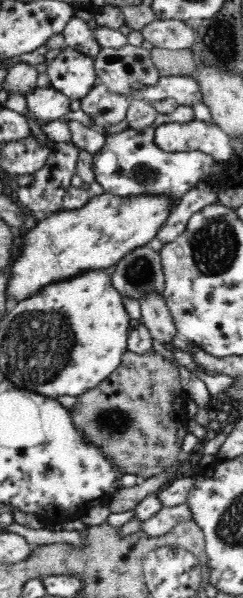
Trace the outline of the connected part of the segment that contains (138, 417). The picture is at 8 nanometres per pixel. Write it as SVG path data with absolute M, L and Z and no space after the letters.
M151 346L147 352L137 354L132 350L125 350L119 366L99 386L83 393L72 409L75 424L88 434L88 438L103 447L110 458L114 458L122 470L129 474L143 476L144 479L161 472L165 466L174 464L180 457L180 447L184 436L188 433L185 406L189 402L189 394L181 386L179 363L165 358Z

